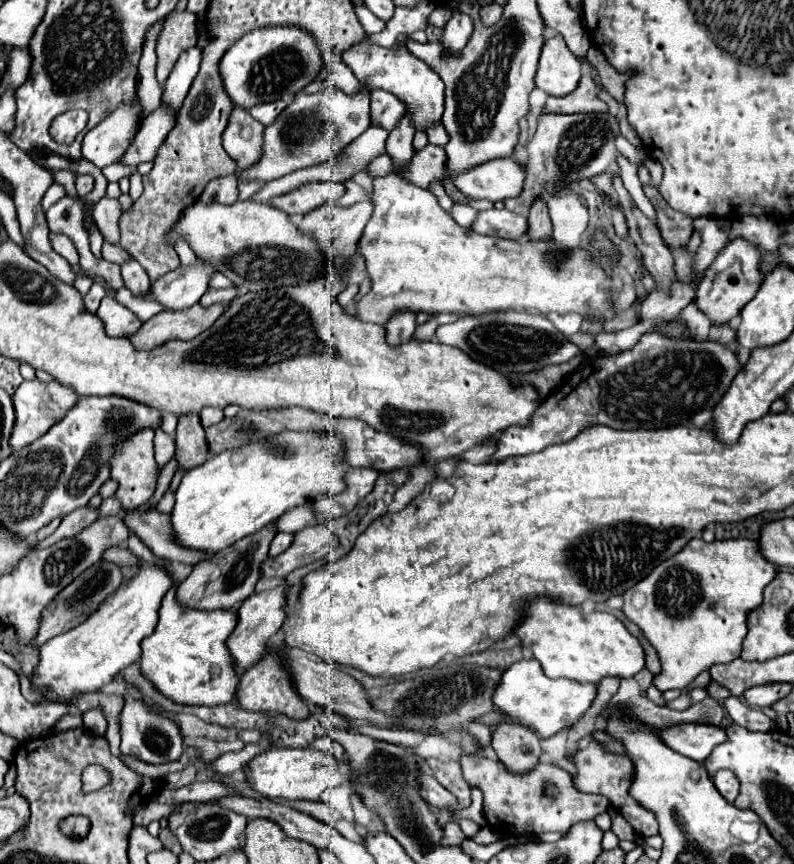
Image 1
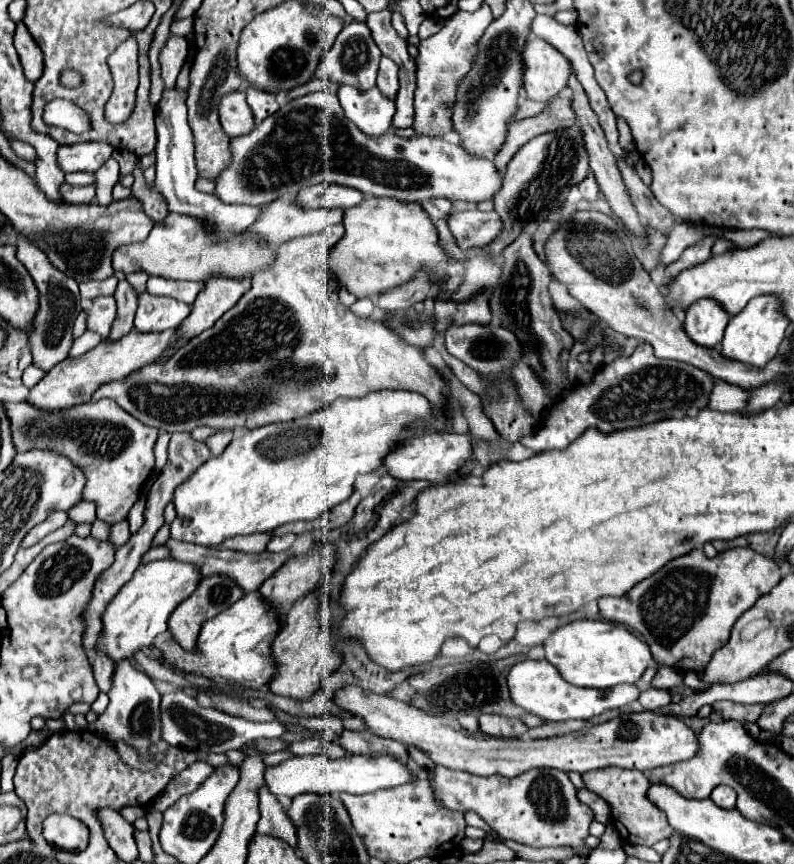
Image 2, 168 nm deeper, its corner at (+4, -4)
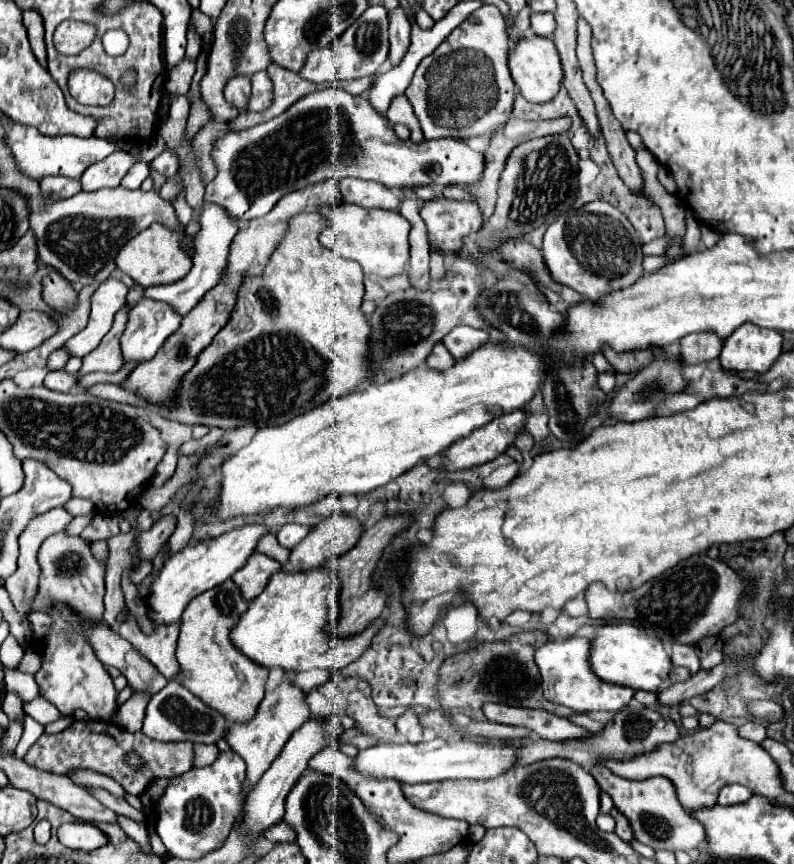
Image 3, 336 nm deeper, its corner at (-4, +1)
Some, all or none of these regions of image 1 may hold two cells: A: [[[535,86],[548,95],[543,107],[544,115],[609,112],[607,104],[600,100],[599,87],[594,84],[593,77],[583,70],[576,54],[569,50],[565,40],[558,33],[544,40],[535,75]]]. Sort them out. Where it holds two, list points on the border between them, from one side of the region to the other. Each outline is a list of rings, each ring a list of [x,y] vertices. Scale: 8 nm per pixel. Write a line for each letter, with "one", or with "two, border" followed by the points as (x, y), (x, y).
A: two, border (583, 70), (578, 83), (571, 91), (564, 95), (548, 96)

